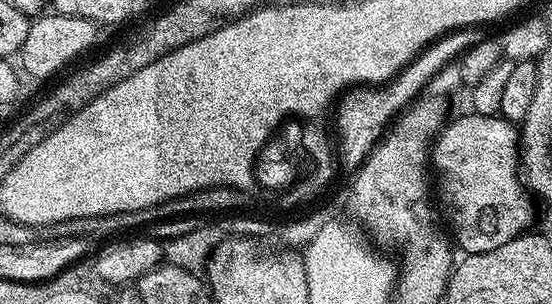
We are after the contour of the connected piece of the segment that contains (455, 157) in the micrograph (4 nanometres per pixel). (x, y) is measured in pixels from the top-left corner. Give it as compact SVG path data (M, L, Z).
M467 111L464 117L459 117L456 121L448 120L439 130L429 150L429 161L433 166L434 176L435 173L439 176L439 197L443 200L447 221L455 232L454 244L458 248L460 245L464 254L493 251L496 247L501 247L501 243L509 243L509 239L532 228L531 220L535 217L535 209L531 206L532 198L521 184L521 133L512 122L498 115L486 117Z

